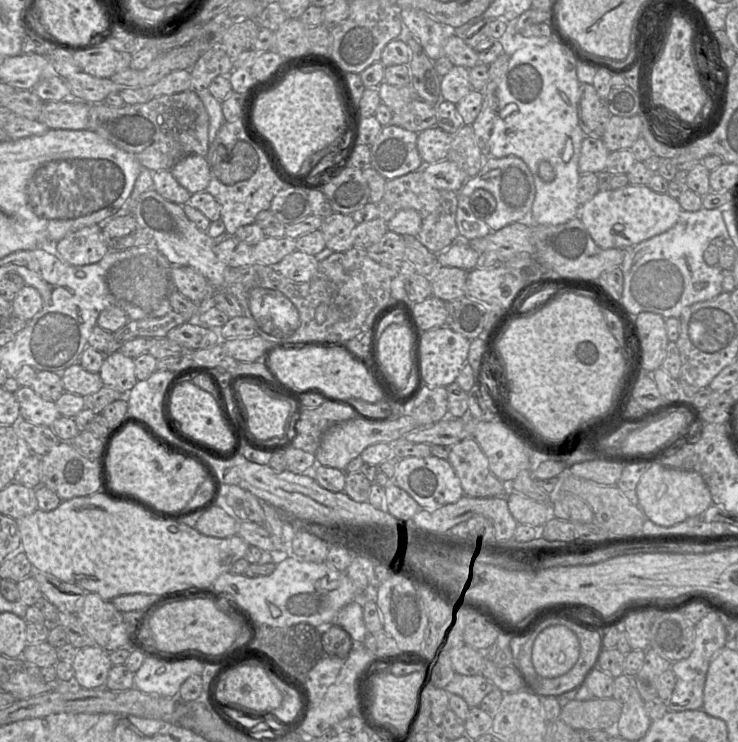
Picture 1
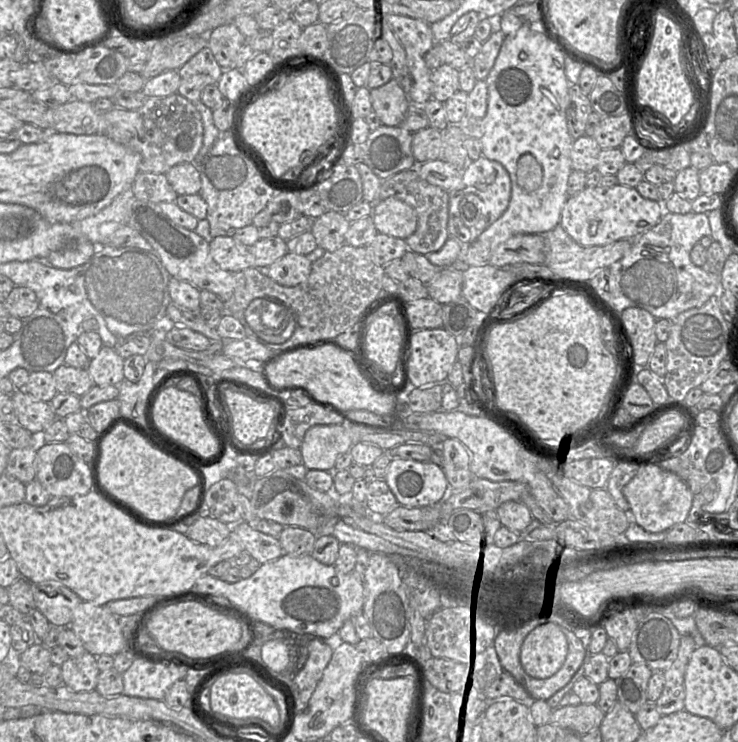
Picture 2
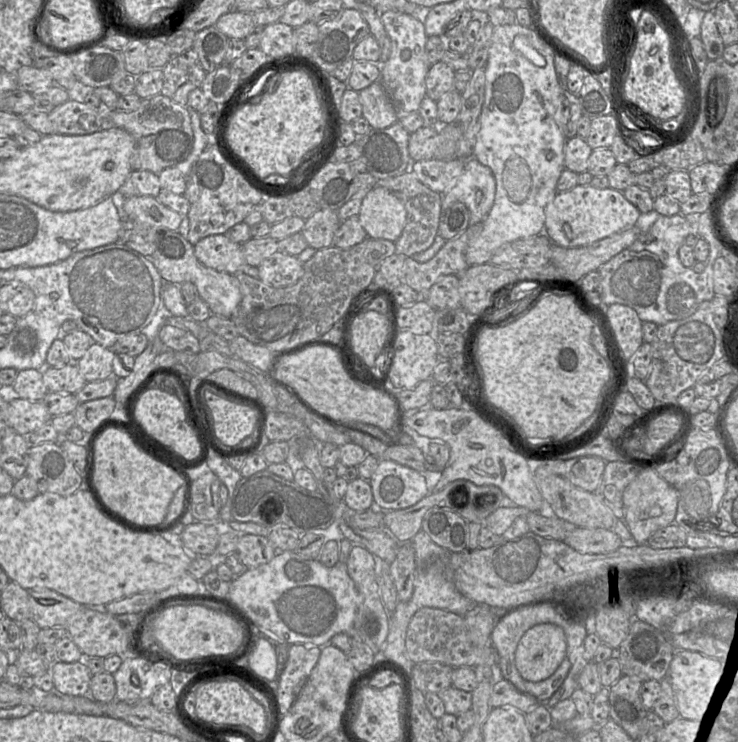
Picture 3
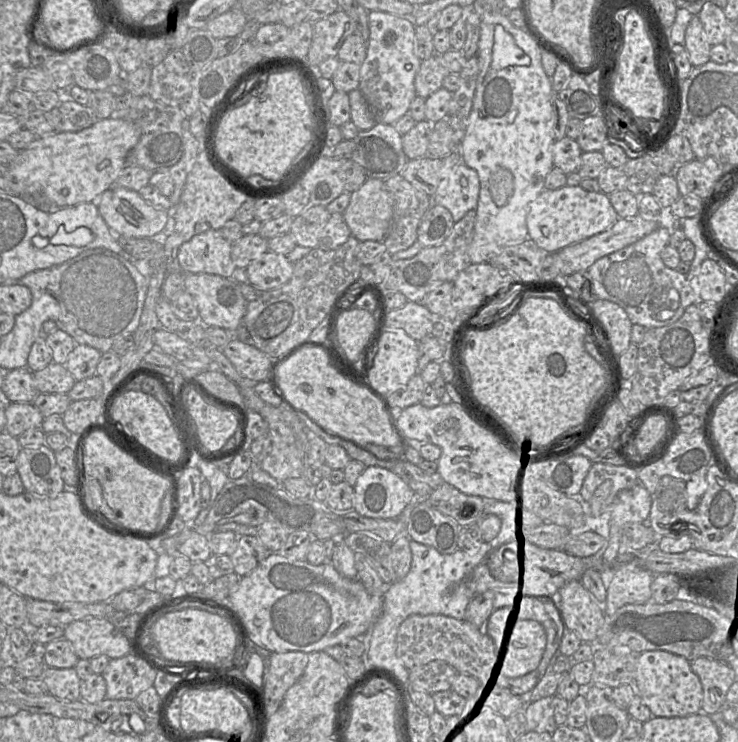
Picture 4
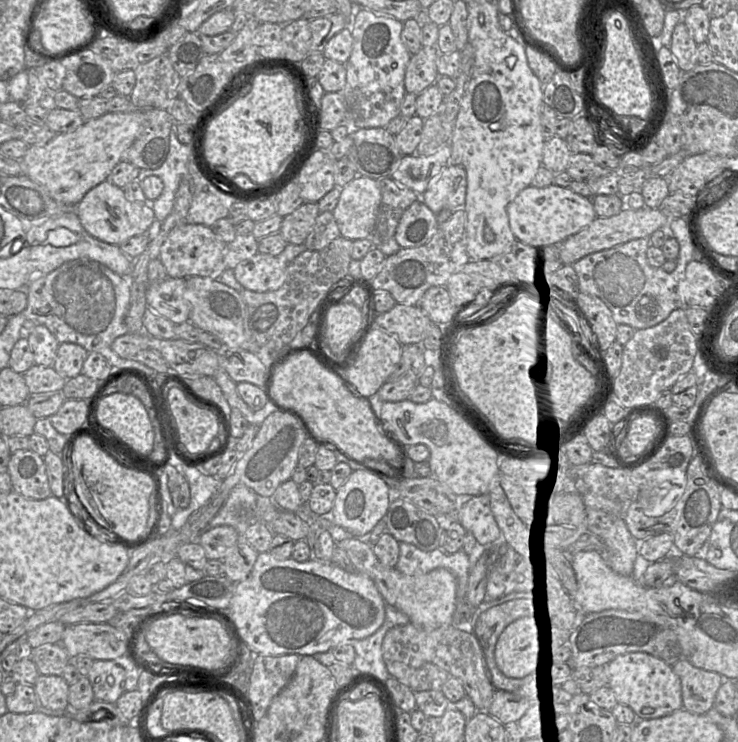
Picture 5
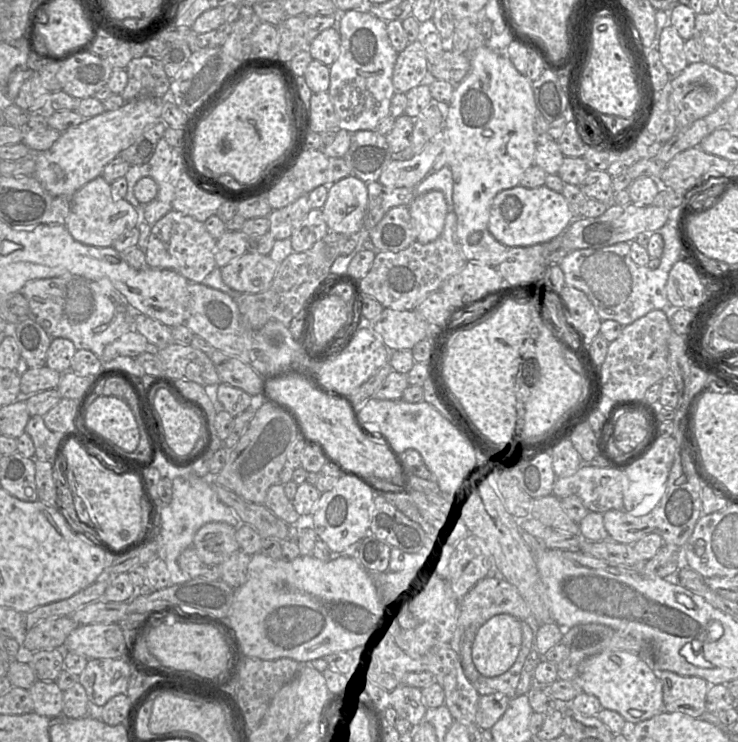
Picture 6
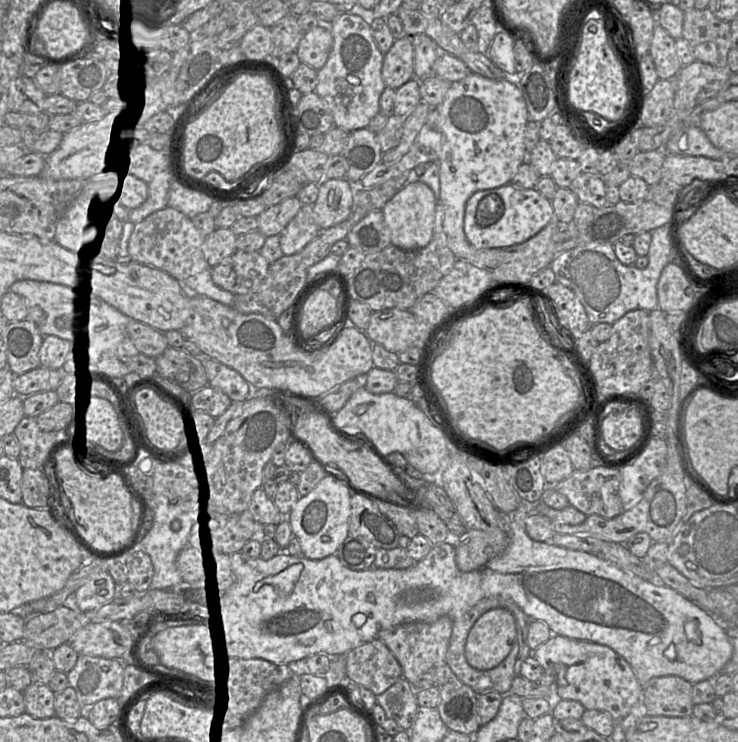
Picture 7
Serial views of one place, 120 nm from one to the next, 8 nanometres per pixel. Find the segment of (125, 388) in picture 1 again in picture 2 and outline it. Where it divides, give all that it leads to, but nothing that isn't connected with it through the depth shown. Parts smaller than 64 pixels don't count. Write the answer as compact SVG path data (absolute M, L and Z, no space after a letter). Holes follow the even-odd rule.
M104 345L98 355L89 361L86 368L94 385L119 386L124 380L124 359L111 345Z

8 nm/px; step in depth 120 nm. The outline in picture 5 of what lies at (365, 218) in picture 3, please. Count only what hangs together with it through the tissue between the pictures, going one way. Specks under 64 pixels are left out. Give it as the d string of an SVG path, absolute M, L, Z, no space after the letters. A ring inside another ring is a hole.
M357 176L342 187L332 211L340 236L352 241L368 239L375 227L380 203L378 180Z

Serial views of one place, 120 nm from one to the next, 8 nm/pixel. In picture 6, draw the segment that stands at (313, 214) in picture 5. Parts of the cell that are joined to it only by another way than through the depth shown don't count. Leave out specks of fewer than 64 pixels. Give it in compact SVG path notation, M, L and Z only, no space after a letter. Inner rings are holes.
M302 196L286 207L273 210L269 216L269 232L276 240L288 239L311 210L309 199Z

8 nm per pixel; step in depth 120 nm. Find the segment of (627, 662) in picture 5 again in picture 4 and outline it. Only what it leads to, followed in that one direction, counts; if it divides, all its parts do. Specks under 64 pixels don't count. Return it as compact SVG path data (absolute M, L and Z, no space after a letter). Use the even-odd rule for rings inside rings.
M666 651L640 653L633 685L653 717L682 717L701 712L703 690L700 679L691 669L690 661L682 656Z

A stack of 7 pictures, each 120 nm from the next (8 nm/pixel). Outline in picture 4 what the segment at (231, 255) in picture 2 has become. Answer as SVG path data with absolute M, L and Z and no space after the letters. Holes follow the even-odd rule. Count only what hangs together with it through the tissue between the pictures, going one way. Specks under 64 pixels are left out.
M207 230L178 248L176 268L184 273L206 273L230 278L236 270L231 259L231 247L232 243L220 231Z

